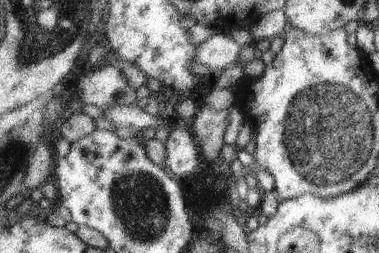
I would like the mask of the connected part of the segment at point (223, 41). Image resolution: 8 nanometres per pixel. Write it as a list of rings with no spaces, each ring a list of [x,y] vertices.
[[[228,32],[215,34],[198,45],[197,63],[211,70],[227,69],[237,64],[241,55],[241,45]]]

